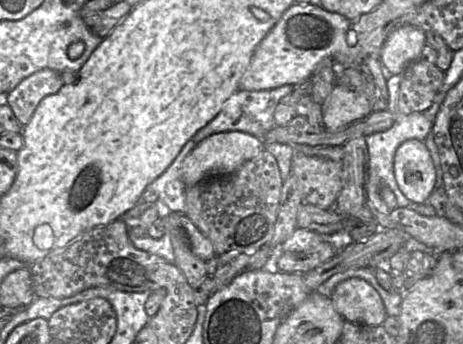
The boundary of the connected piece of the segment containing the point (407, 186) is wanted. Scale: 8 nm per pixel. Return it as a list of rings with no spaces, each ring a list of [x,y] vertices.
[[[409,139],[394,155],[394,177],[411,203],[424,203],[434,189],[436,172],[424,141]]]

